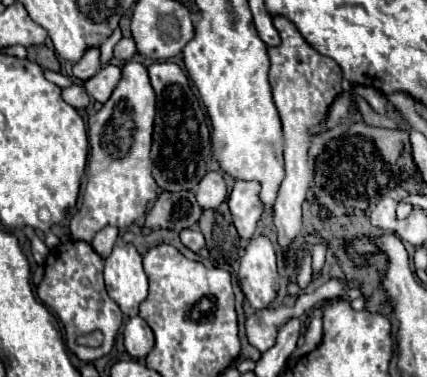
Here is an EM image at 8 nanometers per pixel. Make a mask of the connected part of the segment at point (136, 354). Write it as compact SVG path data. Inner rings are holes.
M141 316L127 320L123 336L125 336L125 348L133 358L145 358L155 346L153 330Z

